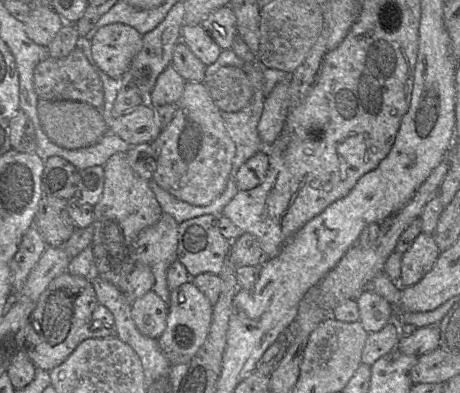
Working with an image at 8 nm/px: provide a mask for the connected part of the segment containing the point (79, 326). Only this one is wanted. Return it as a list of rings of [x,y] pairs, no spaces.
[[[65,272],[49,283],[37,300],[26,325],[24,349],[36,369],[50,372],[65,361],[82,341],[115,335],[114,327],[106,327],[100,321],[93,320],[93,311],[97,305],[99,305],[99,302],[94,287],[91,281],[85,277]]]

